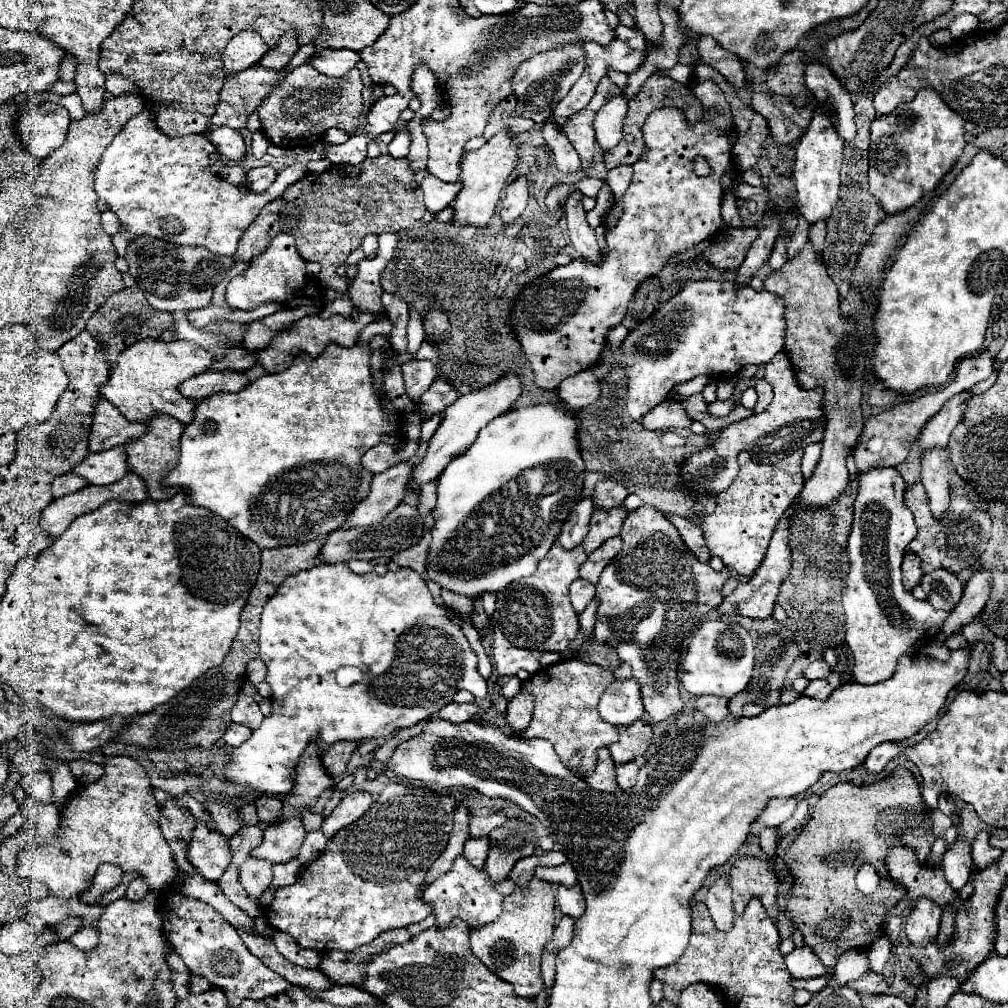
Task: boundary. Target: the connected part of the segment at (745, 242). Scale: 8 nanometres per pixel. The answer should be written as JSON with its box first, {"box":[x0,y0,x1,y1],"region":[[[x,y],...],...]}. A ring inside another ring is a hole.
{"box":[703,229,759,271],"region":[[[745,229],[743,231],[737,231],[737,239],[717,239],[711,243],[711,247],[703,253],[703,259],[711,261],[711,265],[719,271],[731,271],[731,269],[737,269],[751,243],[757,239],[759,235],[759,229]]]}

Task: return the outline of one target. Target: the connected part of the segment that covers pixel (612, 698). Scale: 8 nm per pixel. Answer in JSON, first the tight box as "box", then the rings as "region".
{"box":[599,677,645,727],"region":[[[633,677],[623,681],[615,679],[599,699],[599,713],[615,727],[631,725],[637,717],[645,717],[639,683]]]}

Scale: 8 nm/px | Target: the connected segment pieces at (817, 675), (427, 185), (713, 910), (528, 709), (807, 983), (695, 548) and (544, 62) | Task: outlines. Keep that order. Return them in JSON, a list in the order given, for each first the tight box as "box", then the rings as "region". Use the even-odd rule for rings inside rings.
[{"box":[803,659,831,679],"region":[[[819,659],[819,661],[809,663],[809,665],[803,669],[803,675],[805,675],[807,679],[823,679],[823,677],[831,675],[831,669],[829,669],[829,665],[827,665],[823,659]]]},{"box":[421,177,463,215],"region":[[[427,177],[423,179],[421,183],[421,189],[425,193],[425,205],[427,205],[427,211],[437,215],[439,211],[443,211],[445,207],[449,207],[453,203],[453,199],[457,197],[457,193],[461,191],[463,183],[461,183],[461,177],[455,181],[455,183],[443,183],[435,177]]]},{"box":[705,875,735,933],"region":[[[727,875],[719,877],[713,883],[713,887],[707,891],[707,899],[705,899],[705,905],[707,905],[707,909],[715,921],[715,927],[721,933],[731,931],[733,919],[735,919],[733,905],[731,905],[731,887],[727,881],[729,881]]]},{"box":[507,689,533,735],"region":[[[521,689],[507,705],[507,723],[513,727],[515,735],[521,735],[523,729],[531,723],[533,715],[533,695]]]},{"box":[793,973,833,993],"region":[[[827,973],[823,977],[815,977],[815,979],[793,979],[793,985],[795,985],[795,989],[807,989],[811,993],[817,993],[823,987],[827,987],[831,979],[833,979],[833,975]]]},{"box":[669,515,711,563],"region":[[[669,515],[669,517],[675,523],[675,527],[679,529],[679,533],[683,537],[683,541],[687,543],[687,547],[695,553],[695,557],[703,563],[709,563],[711,553],[709,553],[705,541],[703,541],[703,533],[701,533],[699,525],[695,521],[687,519],[687,517],[679,517],[679,515]]]},{"box":[513,41,587,123],"region":[[[583,41],[557,45],[549,51],[543,51],[523,61],[513,77],[513,93],[517,95],[517,111],[535,123],[545,123],[551,117],[555,105],[569,93],[571,85],[581,77],[585,65],[587,63],[585,63]]]}]

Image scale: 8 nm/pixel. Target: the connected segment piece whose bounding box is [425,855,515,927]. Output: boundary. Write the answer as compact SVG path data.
M459 855L455 859L451 871L437 877L425 889L425 897L435 907L433 913L437 917L437 927L449 925L451 919L455 919L455 917L463 919L469 927L475 927L475 925L491 923L491 921L495 921L499 917L503 897L507 893L511 893L511 889L515 889L515 883L509 877L505 881L501 881L501 883L493 883L483 869L475 869L463 855Z

